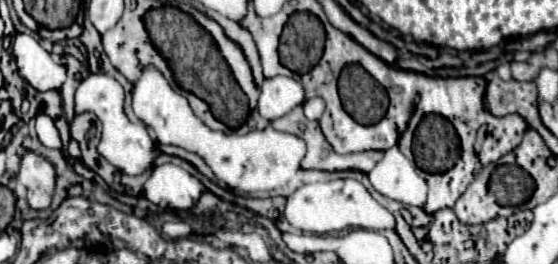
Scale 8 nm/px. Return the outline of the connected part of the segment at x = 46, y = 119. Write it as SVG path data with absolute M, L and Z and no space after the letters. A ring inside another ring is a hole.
M38 112L38 116L36 116L36 132L38 132L38 138L40 138L40 142L42 142L44 146L62 148L58 128L54 126L54 120L52 120L48 114Z

